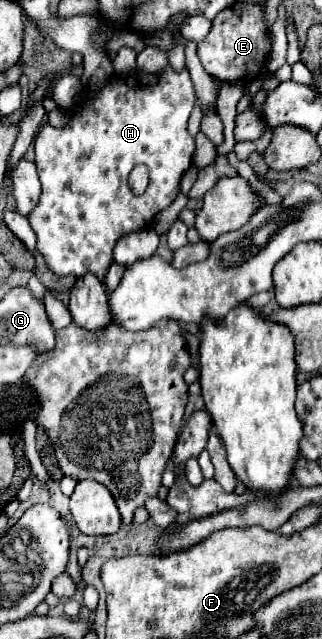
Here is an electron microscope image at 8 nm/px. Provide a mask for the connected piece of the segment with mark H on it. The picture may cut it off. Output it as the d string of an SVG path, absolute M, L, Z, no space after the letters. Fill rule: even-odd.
M168 66L160 74L136 72L126 78L118 76L116 80L110 80L92 100L82 98L78 112L72 116L68 126L52 128L50 124L44 124L40 128L34 140L34 150L42 196L28 220L36 234L36 252L44 256L48 268L56 276L82 276L92 272L104 280L112 262L116 240L128 232L150 226L156 214L174 202L180 178L192 164L194 140L188 134L188 118L194 108L196 90L188 70L174 72ZM138 164L146 164L150 170L150 184L140 196L136 196L128 184L128 176Z

